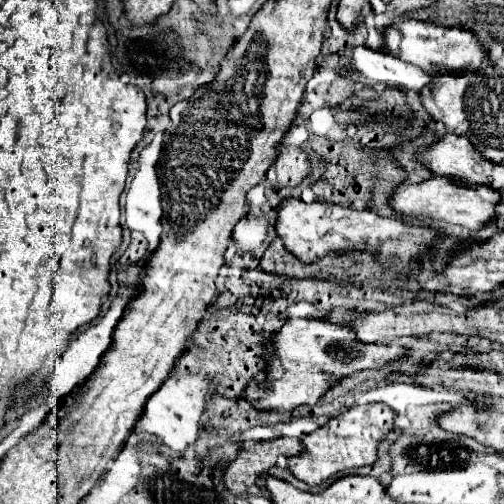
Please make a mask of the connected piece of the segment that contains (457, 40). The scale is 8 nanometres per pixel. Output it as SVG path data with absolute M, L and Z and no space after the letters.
M403 20L401 30L399 26L391 24L385 28L385 52L389 52L395 58L401 58L403 62L419 66L429 76L437 76L441 72L475 72L479 70L483 58L487 56L487 50L475 40L473 32L467 32L463 26L439 26L433 22L421 22L421 20Z

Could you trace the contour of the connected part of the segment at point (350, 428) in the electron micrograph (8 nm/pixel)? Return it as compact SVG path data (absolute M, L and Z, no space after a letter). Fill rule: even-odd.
M363 404L343 410L339 416L331 418L325 426L305 434L301 438L303 452L299 456L287 458L287 468L297 480L317 486L325 482L331 474L373 464L377 460L377 442L393 428L393 410L387 404Z

